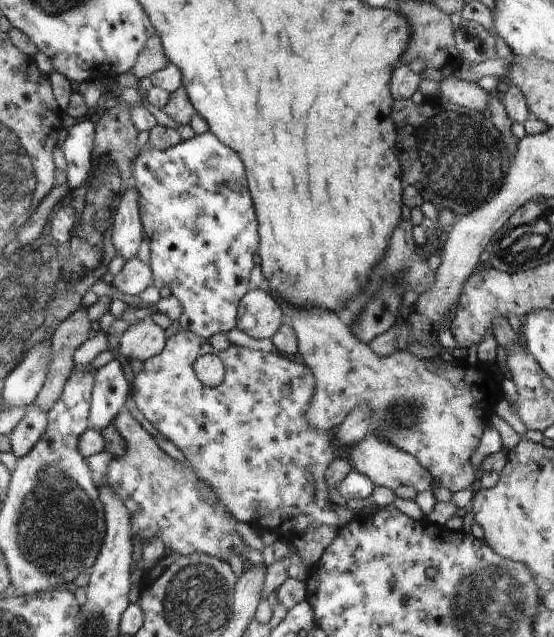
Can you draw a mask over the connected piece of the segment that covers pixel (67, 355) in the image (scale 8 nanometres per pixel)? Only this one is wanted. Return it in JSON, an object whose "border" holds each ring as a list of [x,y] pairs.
{"border":[[[85,308],[77,311],[75,315],[67,319],[53,336],[53,363],[47,377],[47,383],[43,391],[37,397],[36,404],[49,413],[61,397],[69,379],[76,373],[76,361],[78,349],[91,339],[93,324],[89,313]]]}

